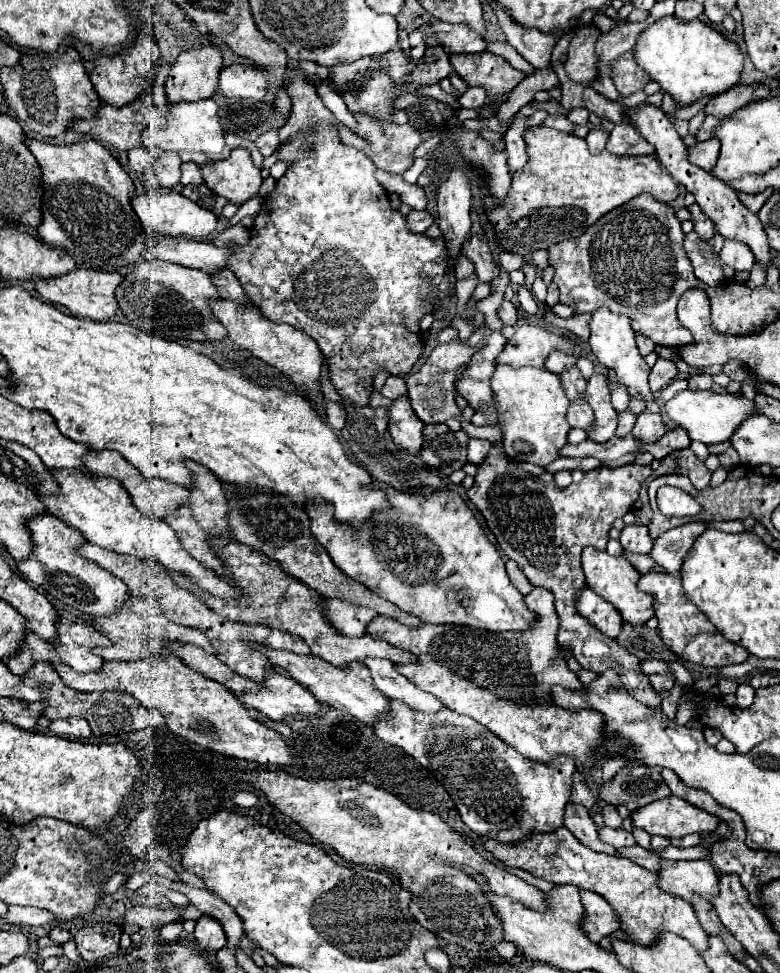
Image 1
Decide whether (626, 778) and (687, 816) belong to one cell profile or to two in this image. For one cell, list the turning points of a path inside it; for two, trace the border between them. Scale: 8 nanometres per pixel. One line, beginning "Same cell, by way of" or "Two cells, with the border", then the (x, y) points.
Two cells, with the border (631, 812), (644, 807), (644, 805), (649, 805), (660, 799), (667, 799), (673, 795)

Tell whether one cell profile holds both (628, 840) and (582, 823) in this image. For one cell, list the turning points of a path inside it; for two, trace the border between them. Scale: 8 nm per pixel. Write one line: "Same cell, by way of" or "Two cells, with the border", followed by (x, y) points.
Two cells, with the border (599, 831), (600, 839), (604, 843), (607, 843), (608, 845), (611, 845), (612, 847), (615, 847), (619, 850)

